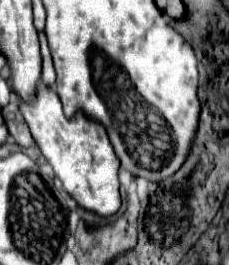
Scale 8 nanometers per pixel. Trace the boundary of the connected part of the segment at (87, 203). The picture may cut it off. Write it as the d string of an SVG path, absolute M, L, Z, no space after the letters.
M39 87L37 97L31 103L19 103L19 109L29 125L29 131L41 149L47 163L53 167L55 179L61 181L61 189L77 201L79 207L91 211L99 217L111 217L121 207L119 195L119 159L107 139L105 129L83 117L75 115L71 121L63 115L59 95L49 87Z

